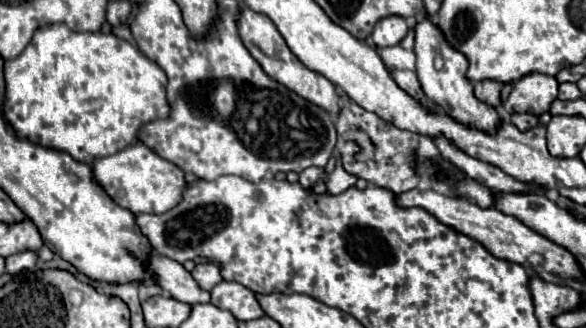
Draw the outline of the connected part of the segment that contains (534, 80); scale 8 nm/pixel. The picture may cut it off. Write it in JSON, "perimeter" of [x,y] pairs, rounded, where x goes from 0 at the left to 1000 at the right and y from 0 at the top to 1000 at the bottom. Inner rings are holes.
{"perimeter":[[[901,223],[881,253],[857,265],[857,320],[867,345],[898,345],[925,351],[939,332],[942,308],[952,290],[952,247],[939,229]]]}

